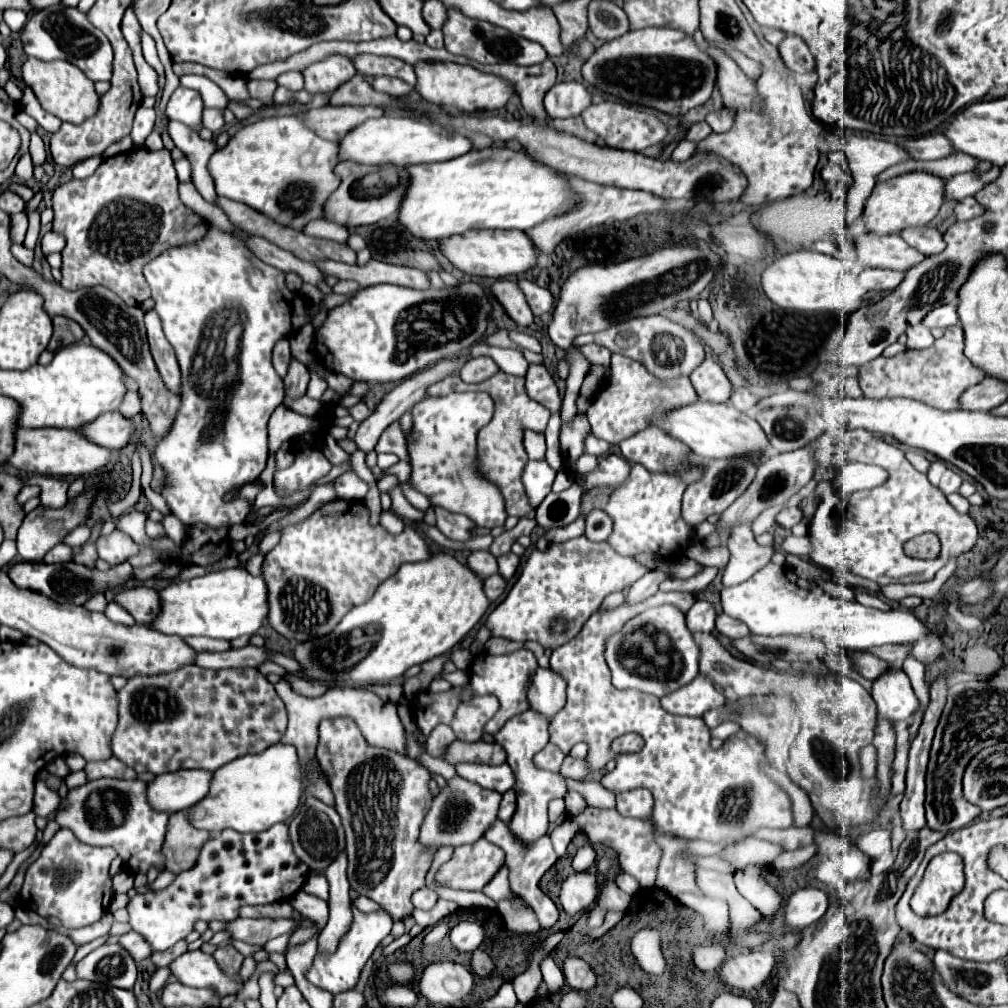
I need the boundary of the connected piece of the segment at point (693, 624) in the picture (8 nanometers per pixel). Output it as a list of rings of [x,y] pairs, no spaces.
[[[697,600],[685,616],[687,616],[687,628],[691,632],[707,632],[707,634],[713,634],[717,612],[715,612],[715,606],[711,602]]]

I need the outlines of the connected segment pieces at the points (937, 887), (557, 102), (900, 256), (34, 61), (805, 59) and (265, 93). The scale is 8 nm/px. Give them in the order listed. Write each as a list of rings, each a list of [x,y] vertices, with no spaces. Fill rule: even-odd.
[[[939,854],[935,856],[925,876],[911,898],[911,910],[917,916],[939,916],[947,910],[951,898],[963,890],[965,874],[963,874],[963,860],[959,854]]]
[[[557,82],[545,96],[545,110],[553,120],[579,116],[591,104],[591,94],[581,82]]]
[[[861,234],[855,238],[855,254],[871,268],[889,268],[907,272],[927,256],[907,246],[901,236],[873,236]]]
[[[27,58],[25,64],[21,66],[21,78],[23,78],[25,86],[29,86],[35,92],[39,104],[63,122],[81,124],[89,116],[93,116],[97,110],[99,96],[95,94],[93,82],[77,66],[73,66],[65,60],[43,62],[39,58]]]
[[[787,36],[779,44],[779,54],[781,54],[783,64],[795,74],[805,74],[805,72],[811,72],[815,68],[813,54],[809,52],[807,44],[797,36]]]
[[[249,80],[247,82],[247,90],[251,98],[263,100],[263,104],[271,104],[271,96],[275,88],[277,88],[277,82],[271,82],[271,80]]]

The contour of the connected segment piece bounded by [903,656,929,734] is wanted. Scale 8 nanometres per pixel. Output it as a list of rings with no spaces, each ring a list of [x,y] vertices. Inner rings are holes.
[[[907,658],[905,662],[903,662],[903,670],[907,672],[907,676],[911,678],[911,684],[913,684],[913,690],[915,690],[915,694],[917,694],[917,698],[919,698],[919,710],[915,712],[915,722],[911,724],[911,728],[909,728],[909,732],[911,734],[917,734],[917,728],[919,728],[919,720],[921,720],[921,716],[923,716],[923,710],[925,710],[925,706],[929,704],[929,688],[927,688],[927,684],[925,684],[925,666],[919,662],[919,660],[915,660],[915,658]]]

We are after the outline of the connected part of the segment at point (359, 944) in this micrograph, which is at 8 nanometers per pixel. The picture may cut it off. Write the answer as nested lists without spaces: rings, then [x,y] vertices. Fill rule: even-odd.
[[[351,904],[351,912],[353,912],[353,922],[349,926],[349,930],[341,936],[339,946],[335,952],[317,952],[313,958],[311,968],[305,972],[305,978],[313,984],[319,986],[323,990],[329,990],[333,994],[343,992],[343,990],[351,990],[357,986],[361,970],[365,968],[367,960],[371,958],[371,954],[375,952],[375,948],[381,944],[381,940],[385,936],[389,936],[393,920],[387,912],[379,910],[379,912],[371,912],[371,914],[363,914],[359,912],[353,904]]]

